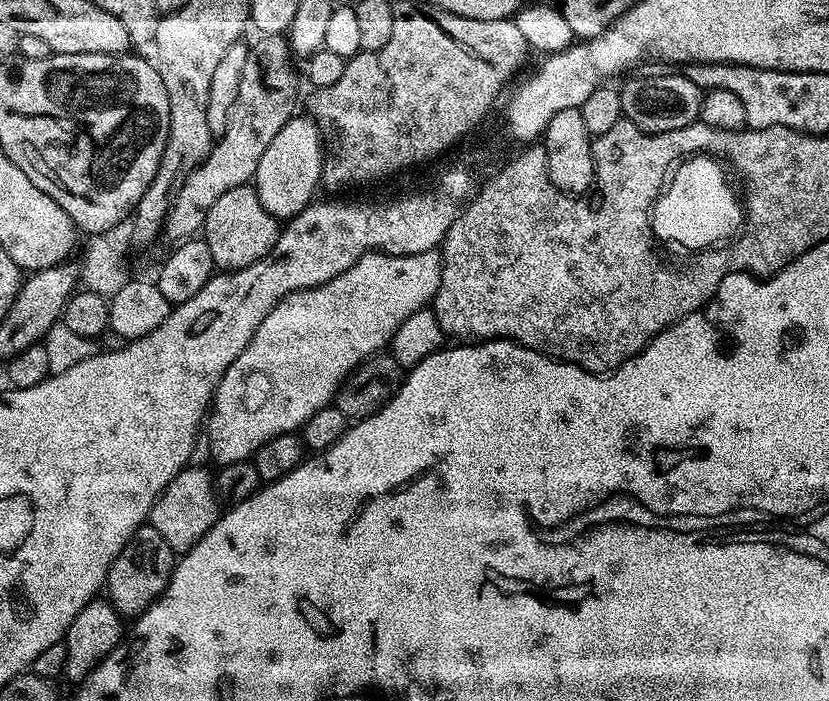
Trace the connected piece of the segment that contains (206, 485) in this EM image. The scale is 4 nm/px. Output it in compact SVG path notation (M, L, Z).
M189 466L182 469L177 476L162 490L154 502L147 523L162 534L170 550L183 554L192 549L206 533L215 526L222 515L222 505L216 499L216 485L213 473L204 466Z

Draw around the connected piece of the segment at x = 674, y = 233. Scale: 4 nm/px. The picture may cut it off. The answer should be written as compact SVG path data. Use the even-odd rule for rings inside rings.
M696 154L685 159L671 173L666 187L656 197L652 209L652 235L657 241L665 240L666 243L677 244L680 248L704 248L703 250L718 245L718 237L724 236L724 232L729 232L732 229L732 224L736 224L736 203L734 198L738 195L738 192L735 187L732 189L728 185L728 176L724 173L724 168L725 165L721 161L711 156Z

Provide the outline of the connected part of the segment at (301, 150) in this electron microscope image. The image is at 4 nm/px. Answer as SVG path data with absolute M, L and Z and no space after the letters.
M293 115L292 119L278 130L278 135L266 146L266 154L258 162L254 187L262 206L275 216L277 221L287 222L303 208L313 203L316 187L321 187L326 159L326 140L320 125L311 115Z

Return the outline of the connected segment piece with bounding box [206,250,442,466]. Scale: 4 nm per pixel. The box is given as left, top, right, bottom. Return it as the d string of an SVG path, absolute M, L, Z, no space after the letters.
M433 250L413 256L388 256L385 252L368 252L358 263L350 266L350 270L346 270L338 278L320 284L317 288L304 288L301 292L291 292L289 296L282 298L282 302L278 302L278 306L274 306L274 310L270 310L270 314L266 314L262 326L258 326L254 338L250 338L246 350L242 350L242 354L238 354L238 358L234 358L234 362L228 367L219 386L216 387L216 394L212 397L212 406L206 417L206 435L212 451L211 459L217 460L217 465L220 466L233 464L239 460L252 460L260 447L270 438L280 436L284 432L295 433L303 428L305 421L310 418L310 414L329 407L333 403L341 382L348 377L349 372L353 372L368 357L387 349L392 343L392 335L396 333L398 326L402 326L402 322L406 322L406 318L410 318L410 314L431 305L436 298L436 291L441 282L442 256L439 251Z

